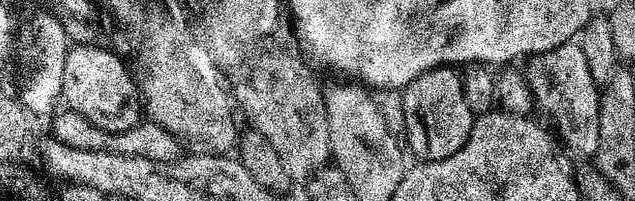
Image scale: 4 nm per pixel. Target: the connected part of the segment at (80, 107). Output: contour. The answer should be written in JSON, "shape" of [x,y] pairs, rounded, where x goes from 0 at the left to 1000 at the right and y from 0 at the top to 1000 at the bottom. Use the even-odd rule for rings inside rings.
{"shape":[[[118,229],[102,308],[98,493],[106,507],[104,532],[162,657],[203,657],[222,612],[222,458],[216,398],[213,418],[205,348],[184,284],[162,229]]]}

